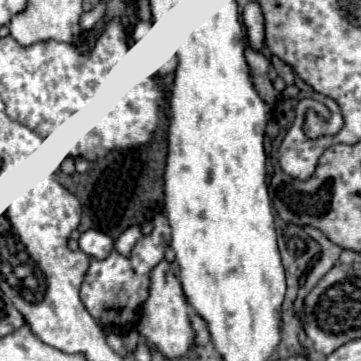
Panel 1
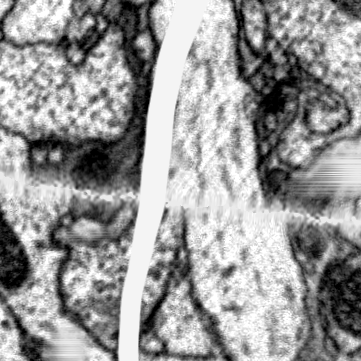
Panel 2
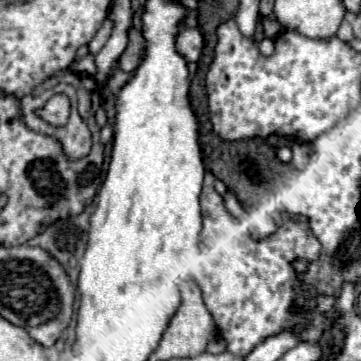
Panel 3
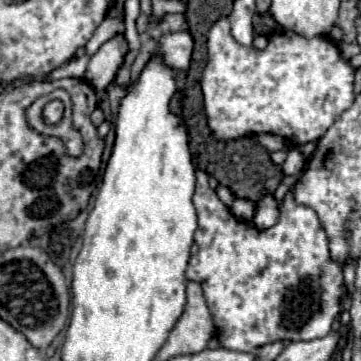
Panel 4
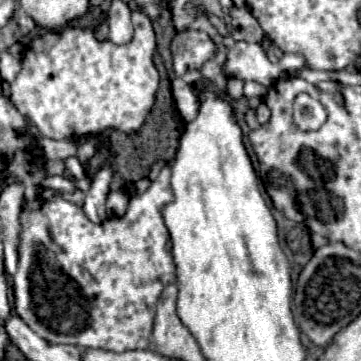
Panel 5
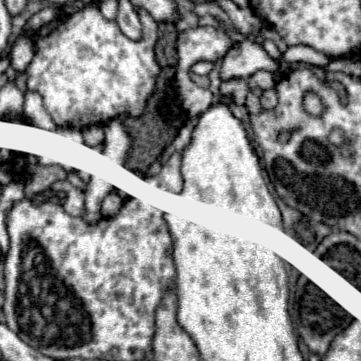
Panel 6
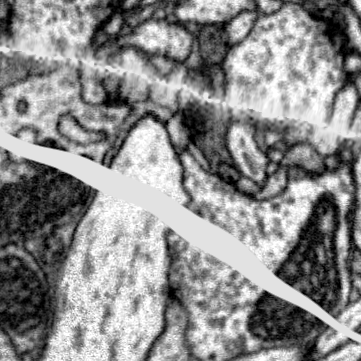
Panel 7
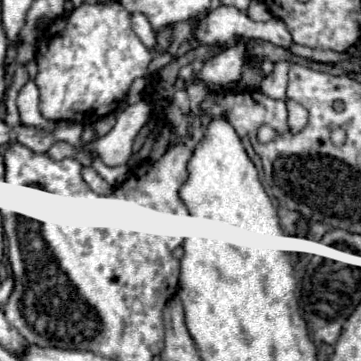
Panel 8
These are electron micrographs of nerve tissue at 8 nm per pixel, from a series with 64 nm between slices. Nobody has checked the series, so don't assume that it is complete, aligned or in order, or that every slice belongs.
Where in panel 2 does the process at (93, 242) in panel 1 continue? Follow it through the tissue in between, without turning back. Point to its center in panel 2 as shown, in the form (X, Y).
(88, 230)

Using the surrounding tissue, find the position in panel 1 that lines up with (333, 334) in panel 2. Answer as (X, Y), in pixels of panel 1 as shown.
(309, 335)

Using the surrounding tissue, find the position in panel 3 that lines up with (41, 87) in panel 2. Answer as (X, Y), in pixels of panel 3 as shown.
(302, 86)

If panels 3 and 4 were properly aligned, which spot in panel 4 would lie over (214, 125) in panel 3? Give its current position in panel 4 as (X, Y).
(210, 129)

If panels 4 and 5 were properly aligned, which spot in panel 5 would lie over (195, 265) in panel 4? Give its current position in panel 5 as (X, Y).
(165, 265)

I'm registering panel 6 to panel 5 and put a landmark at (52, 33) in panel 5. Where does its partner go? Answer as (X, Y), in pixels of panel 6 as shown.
(60, 17)

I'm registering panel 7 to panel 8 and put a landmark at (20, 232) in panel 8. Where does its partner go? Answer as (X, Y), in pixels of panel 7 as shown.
(336, 209)

